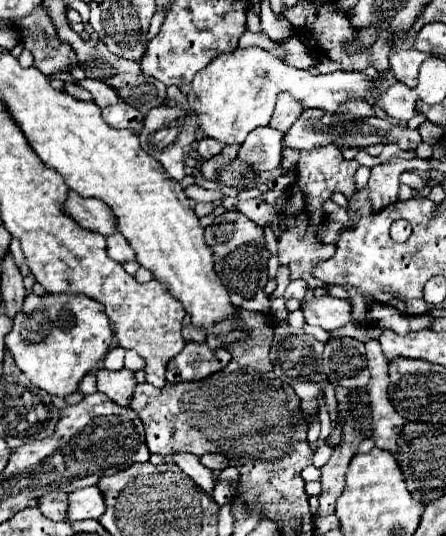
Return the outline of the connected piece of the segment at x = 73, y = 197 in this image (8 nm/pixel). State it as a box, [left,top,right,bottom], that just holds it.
[64,191,116,237]

